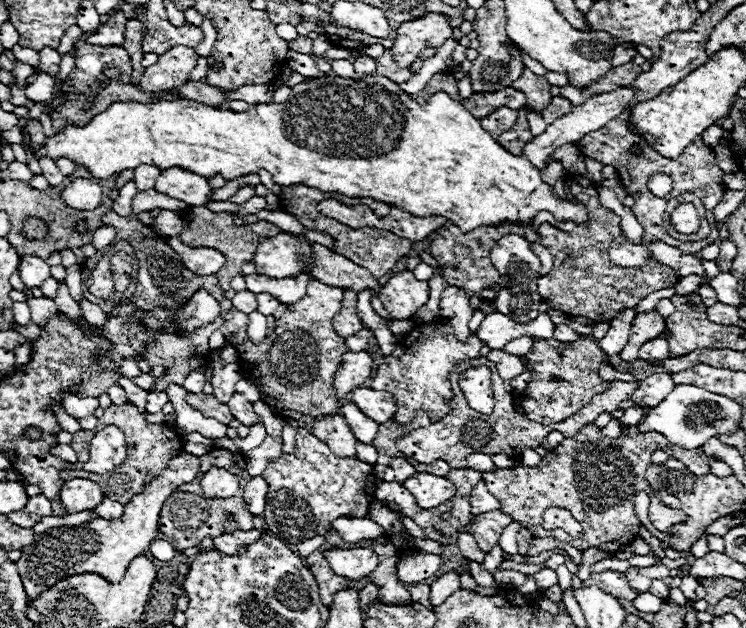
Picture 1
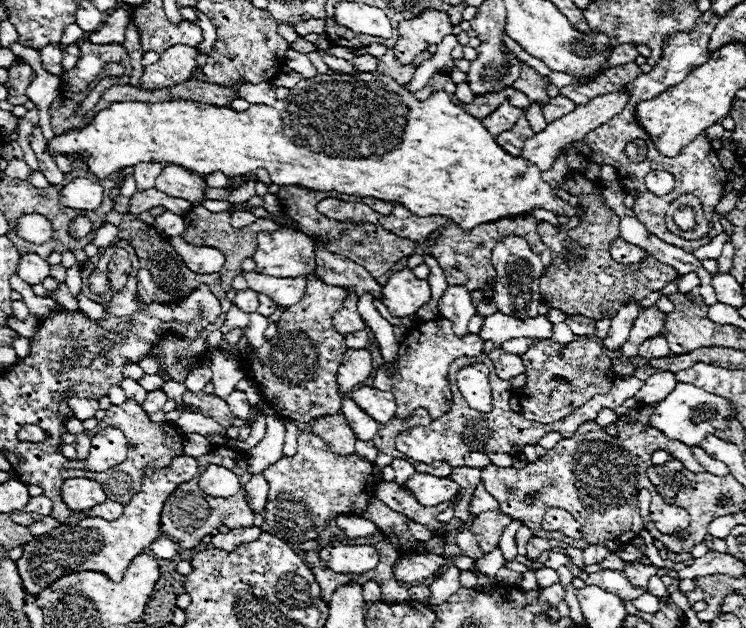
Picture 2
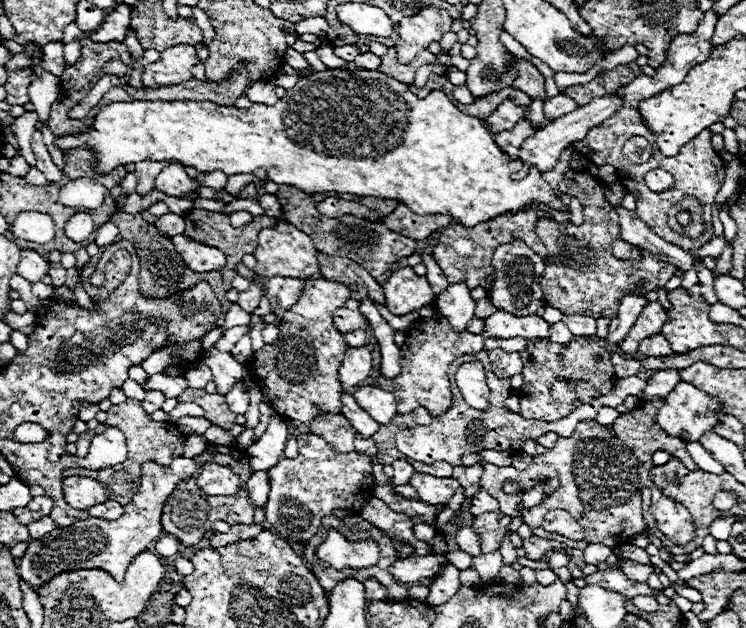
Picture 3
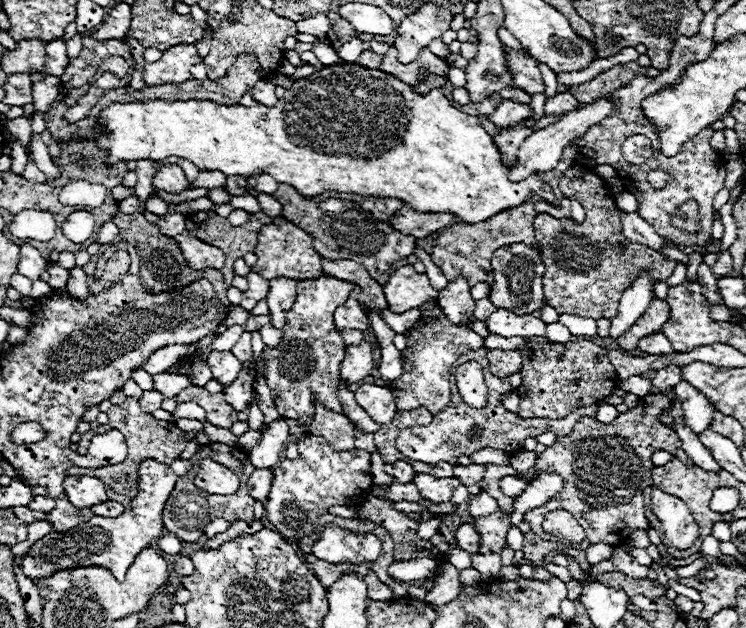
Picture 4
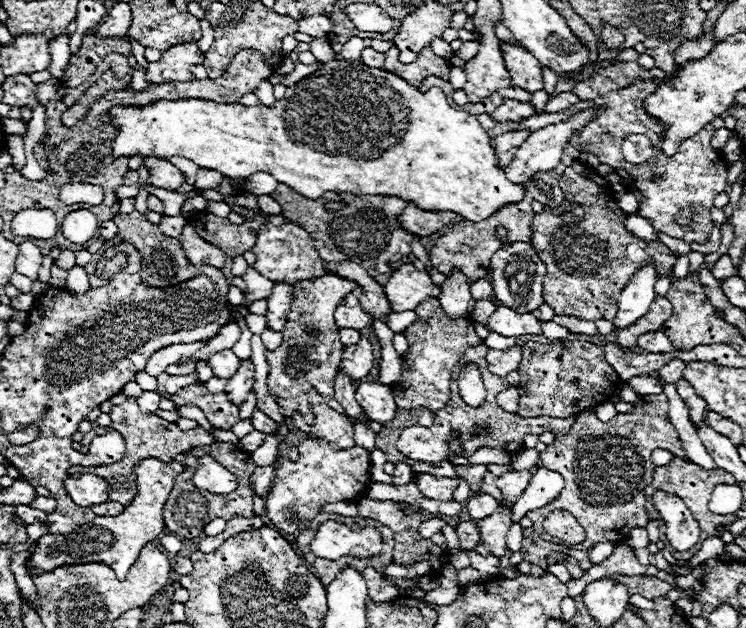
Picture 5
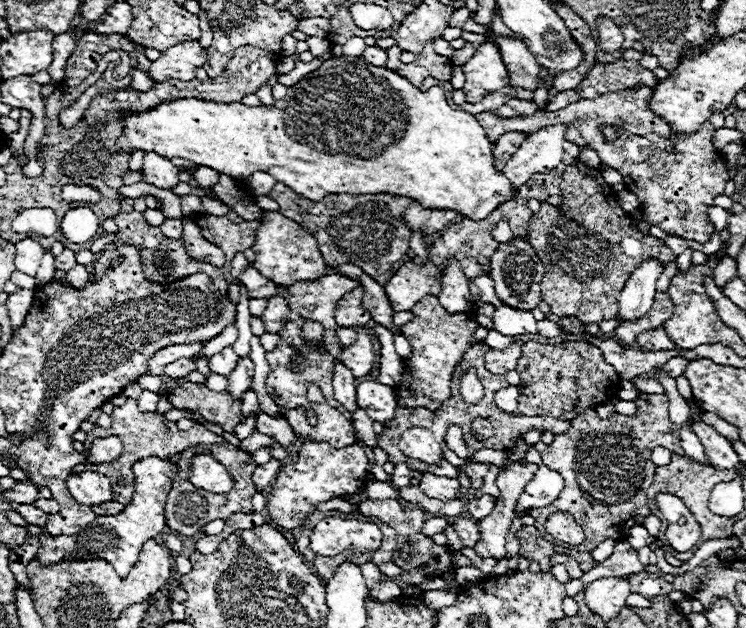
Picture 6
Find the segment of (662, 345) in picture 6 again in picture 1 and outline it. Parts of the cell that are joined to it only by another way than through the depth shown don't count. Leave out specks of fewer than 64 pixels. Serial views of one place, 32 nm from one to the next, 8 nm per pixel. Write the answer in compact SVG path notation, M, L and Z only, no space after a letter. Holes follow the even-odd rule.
M654 338L640 348L640 358L648 360L648 362L662 360L666 356L670 356L670 350L668 350L668 342L664 338Z

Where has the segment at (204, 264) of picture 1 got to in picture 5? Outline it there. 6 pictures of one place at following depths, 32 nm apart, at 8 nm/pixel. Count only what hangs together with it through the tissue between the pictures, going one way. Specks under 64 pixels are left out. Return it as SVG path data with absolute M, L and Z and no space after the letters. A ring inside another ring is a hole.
M186 222L183 232L178 238L182 244L182 250L186 252L186 258L190 264L210 264L214 268L224 266L224 252L220 248L202 240L196 232L196 228L190 222Z

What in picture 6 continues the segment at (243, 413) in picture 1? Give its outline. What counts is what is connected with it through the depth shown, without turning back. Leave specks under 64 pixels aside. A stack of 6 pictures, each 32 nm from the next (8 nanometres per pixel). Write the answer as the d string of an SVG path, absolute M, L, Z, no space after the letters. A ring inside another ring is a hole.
M240 358L238 366L234 368L234 372L228 376L228 392L234 398L242 398L246 390L250 390L252 386L252 376L254 376L254 364L250 358Z

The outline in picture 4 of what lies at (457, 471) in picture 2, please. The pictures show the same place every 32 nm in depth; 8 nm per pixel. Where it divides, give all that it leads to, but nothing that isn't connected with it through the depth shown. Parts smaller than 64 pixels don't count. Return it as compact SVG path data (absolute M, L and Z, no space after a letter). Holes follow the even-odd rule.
M472 464L472 466L454 466L454 476L458 476L458 480L472 488L472 486L478 486L480 478L484 474L484 466L480 464Z

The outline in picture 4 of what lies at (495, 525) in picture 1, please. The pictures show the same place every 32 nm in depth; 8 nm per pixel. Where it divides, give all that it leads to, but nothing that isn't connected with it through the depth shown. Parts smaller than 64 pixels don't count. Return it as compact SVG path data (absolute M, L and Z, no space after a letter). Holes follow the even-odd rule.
M498 510L492 516L476 518L474 528L480 534L480 554L490 554L490 552L500 554L506 542L506 532L510 530L510 516Z

